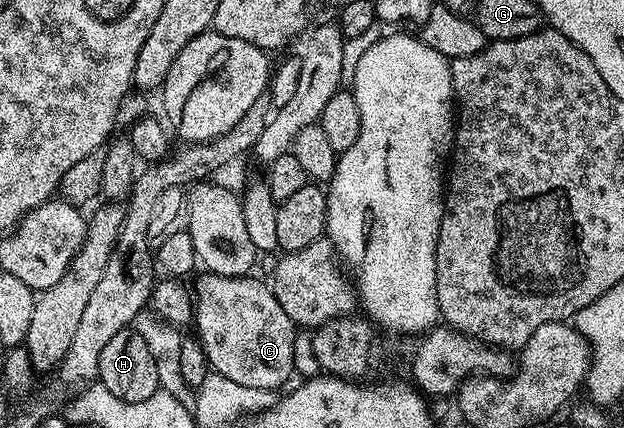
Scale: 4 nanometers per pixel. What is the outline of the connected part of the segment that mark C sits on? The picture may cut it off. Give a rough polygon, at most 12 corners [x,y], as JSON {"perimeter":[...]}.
{"perimeter":[[202,273],[193,326],[211,368],[277,392],[296,325],[269,282]]}

